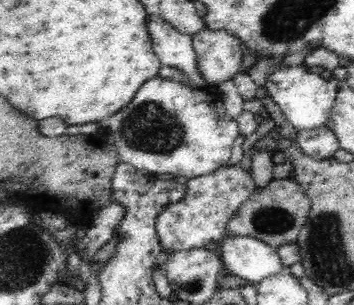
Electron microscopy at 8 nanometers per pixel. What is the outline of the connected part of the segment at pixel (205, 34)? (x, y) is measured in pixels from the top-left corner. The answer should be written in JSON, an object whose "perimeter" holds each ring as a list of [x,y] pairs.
{"perimeter":[[[202,28],[192,36],[198,70],[208,84],[234,78],[242,67],[242,43],[230,32]]]}

